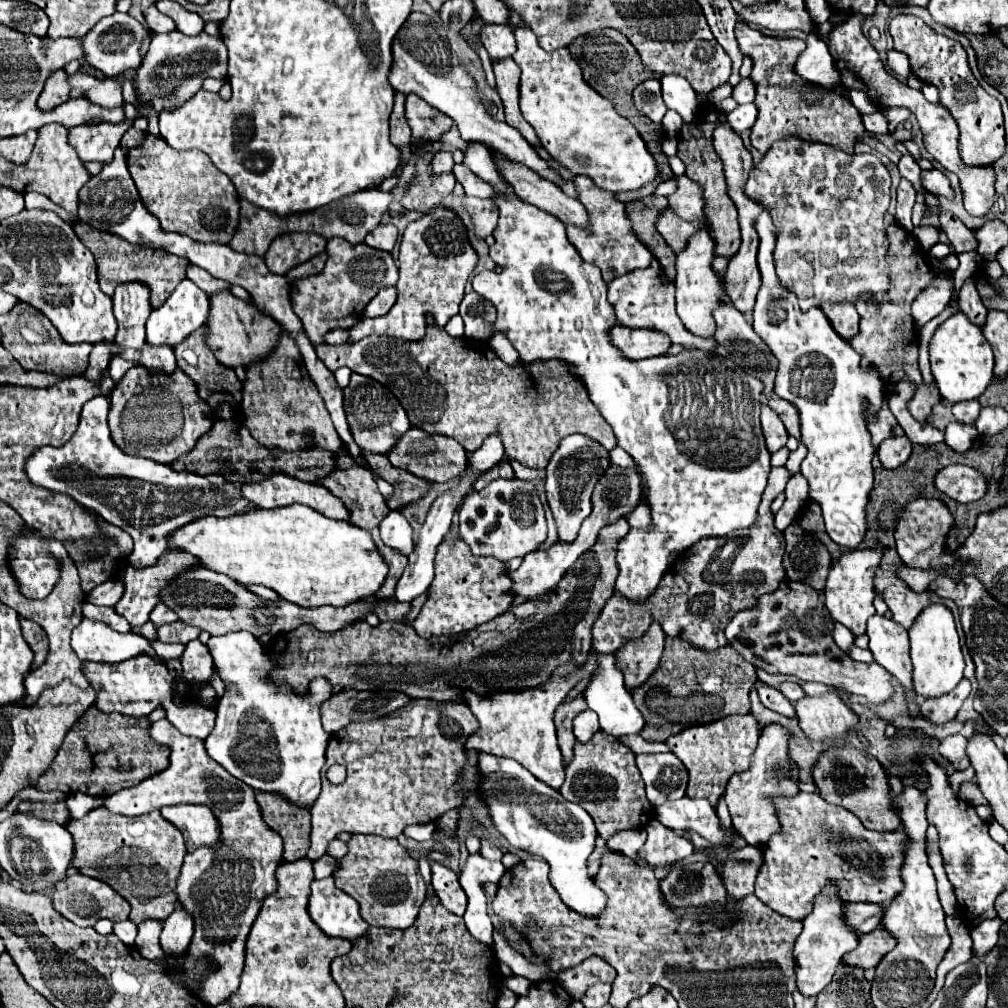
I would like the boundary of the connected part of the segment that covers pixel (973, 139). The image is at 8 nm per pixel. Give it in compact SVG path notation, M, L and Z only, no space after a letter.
M898 15L890 21L890 35L894 39L894 49L906 53L910 59L912 75L924 83L932 83L940 91L940 103L952 113L958 123L958 151L964 163L972 165L992 165L1004 153L1004 121L998 99L988 95L974 79L964 49L944 35L934 33L920 17Z

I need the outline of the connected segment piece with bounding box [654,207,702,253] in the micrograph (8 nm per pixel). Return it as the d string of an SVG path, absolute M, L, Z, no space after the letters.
M666 207L658 219L656 219L656 231L664 237L666 245L674 251L680 253L684 251L684 247L688 245L688 239L698 233L702 229L702 223L698 219L694 221L684 221L682 217L678 217L670 207Z

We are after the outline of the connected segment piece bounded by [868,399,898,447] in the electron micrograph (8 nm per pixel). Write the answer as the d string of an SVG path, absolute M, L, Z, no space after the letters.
M884 399L884 405L882 405L882 409L880 409L880 415L878 417L872 417L870 419L870 433L872 433L872 443L878 447L886 437L890 437L890 431L892 431L892 427L894 425L898 425L898 421L896 421L896 417L890 413L890 409L888 409L888 403L886 403L886 399Z

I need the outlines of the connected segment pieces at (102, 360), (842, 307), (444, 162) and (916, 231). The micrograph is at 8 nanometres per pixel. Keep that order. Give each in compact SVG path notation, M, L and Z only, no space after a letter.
M106 341L96 343L96 345L94 345L94 349L92 349L92 353L90 353L90 365L88 365L88 369L86 369L84 377L94 379L94 381L96 381L96 379L100 379L102 371L108 367L110 357L112 357L112 353L110 353L110 349L106 347Z
M826 303L826 307L822 307L824 315L828 317L830 325L834 327L834 331L850 341L854 335L858 335L858 311L856 307L850 307L850 303L838 303L838 305L830 305Z
M438 151L438 153L434 155L434 159L432 159L432 169L434 169L436 175L438 175L438 173L444 173L444 171L452 171L452 167L454 167L452 153L448 153L448 151Z
M914 227L912 235L924 249L928 249L928 243L938 243L938 229L934 227Z

